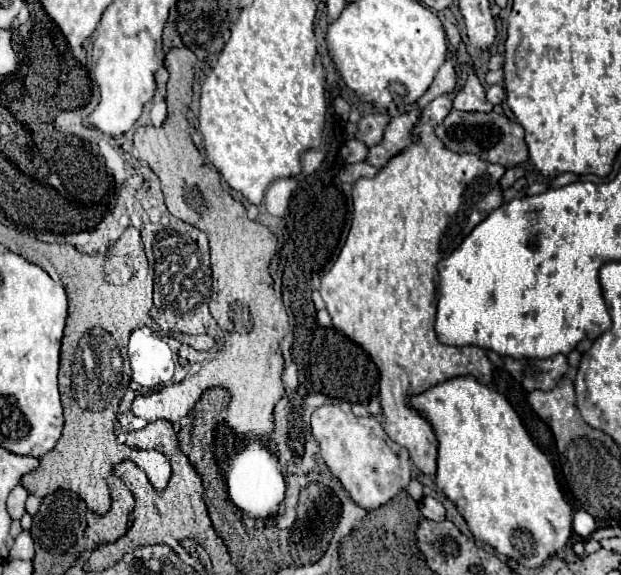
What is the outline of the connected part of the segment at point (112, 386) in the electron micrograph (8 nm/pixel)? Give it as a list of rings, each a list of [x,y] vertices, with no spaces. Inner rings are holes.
[[[127,227],[103,255],[85,255],[73,245],[45,243],[38,239],[37,243],[43,243],[41,249],[59,273],[69,297],[69,317],[66,319],[59,367],[65,427],[57,445],[41,457],[35,471],[21,479],[21,485],[35,497],[45,497],[57,489],[69,489],[77,493],[91,511],[105,515],[111,507],[107,475],[113,465],[131,459],[147,473],[147,479],[157,491],[167,487],[171,475],[165,455],[155,449],[141,451],[121,445],[113,433],[113,417],[117,415],[119,401],[129,385],[129,371],[125,367],[127,339],[137,327],[155,326],[149,315],[153,305],[153,275],[149,275],[141,235],[135,227]]]

